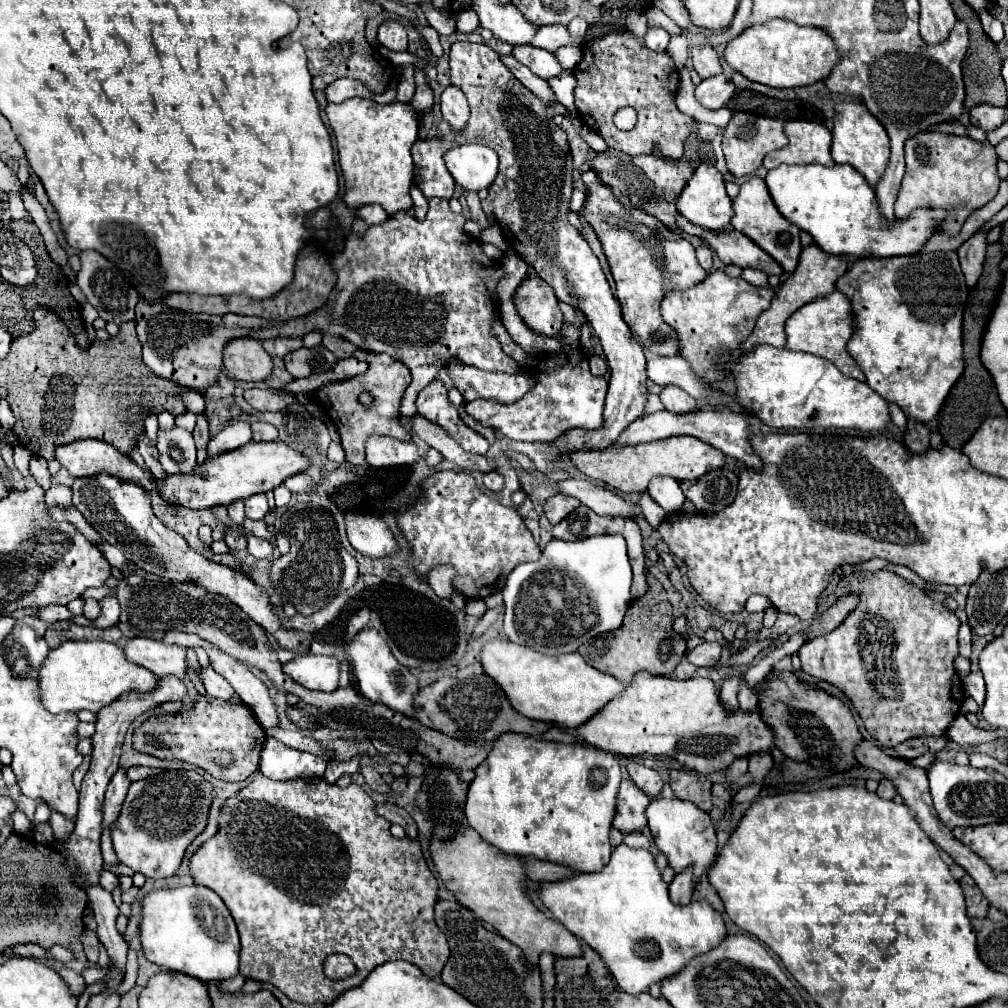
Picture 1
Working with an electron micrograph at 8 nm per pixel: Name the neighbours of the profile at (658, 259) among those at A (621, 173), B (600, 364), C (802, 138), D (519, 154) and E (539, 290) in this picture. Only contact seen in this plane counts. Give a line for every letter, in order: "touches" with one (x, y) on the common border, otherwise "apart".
A: touches (656, 218)
B: apart
C: apart
D: touches (626, 323)
E: apart

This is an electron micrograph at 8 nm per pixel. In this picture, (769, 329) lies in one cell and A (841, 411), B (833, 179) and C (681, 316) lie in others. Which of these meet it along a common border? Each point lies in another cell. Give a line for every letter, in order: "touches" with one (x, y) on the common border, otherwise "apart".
A: touches (764, 344)
B: touches (826, 251)
C: touches (757, 318)

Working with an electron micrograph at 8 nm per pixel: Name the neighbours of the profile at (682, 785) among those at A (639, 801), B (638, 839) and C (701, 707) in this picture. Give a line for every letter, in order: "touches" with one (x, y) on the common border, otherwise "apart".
A: apart
B: apart
C: touches (696, 773)

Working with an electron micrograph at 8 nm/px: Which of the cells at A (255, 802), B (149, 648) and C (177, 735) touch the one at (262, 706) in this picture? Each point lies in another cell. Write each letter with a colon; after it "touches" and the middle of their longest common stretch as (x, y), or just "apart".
A: apart
B: touches (173, 643)
C: touches (252, 712)

